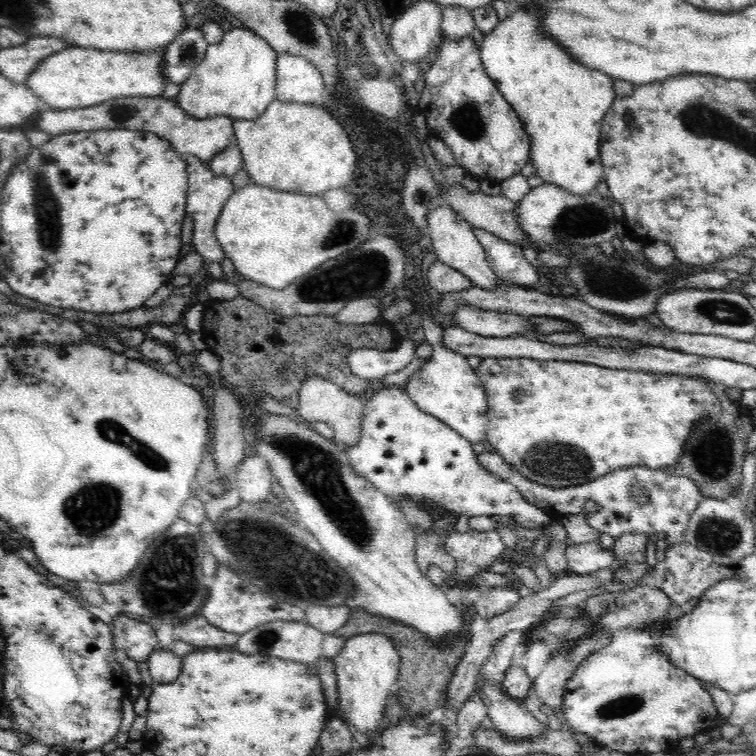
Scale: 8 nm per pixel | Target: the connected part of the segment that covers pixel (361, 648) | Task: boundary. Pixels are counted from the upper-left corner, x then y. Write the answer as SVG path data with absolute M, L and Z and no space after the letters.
M380 633L360 634L346 640L344 648L336 656L337 695L340 702L340 716L347 726L354 726L358 732L368 733L382 730L386 722L386 704L390 688L399 676L401 658L392 639Z

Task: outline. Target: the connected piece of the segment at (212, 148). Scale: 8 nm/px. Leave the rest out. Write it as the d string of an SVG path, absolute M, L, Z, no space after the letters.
M163 96L155 98L123 97L87 108L44 110L44 112L38 113L38 118L32 122L36 122L38 130L42 130L50 136L58 136L58 134L66 134L66 132L120 130L120 128L153 132L168 141L172 145L172 149L180 156L193 155L207 162L216 157L222 150L236 143L233 131L234 120L230 117L218 116L207 120L195 120L188 117L178 107L178 98L167 100Z

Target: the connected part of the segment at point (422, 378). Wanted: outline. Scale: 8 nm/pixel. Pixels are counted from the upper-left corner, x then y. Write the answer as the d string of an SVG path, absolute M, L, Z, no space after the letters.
M423 316L422 328L427 342L432 346L432 357L408 378L405 391L410 400L422 410L434 416L463 436L476 444L486 439L488 426L488 403L486 391L480 377L470 367L466 356L458 354L442 344L443 330L431 322L430 317Z

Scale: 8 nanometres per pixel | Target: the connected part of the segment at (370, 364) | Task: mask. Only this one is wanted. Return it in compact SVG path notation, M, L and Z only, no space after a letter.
M406 334L394 350L352 350L348 354L348 367L358 378L370 380L375 384L378 379L383 379L392 372L404 370L416 356L416 347Z

